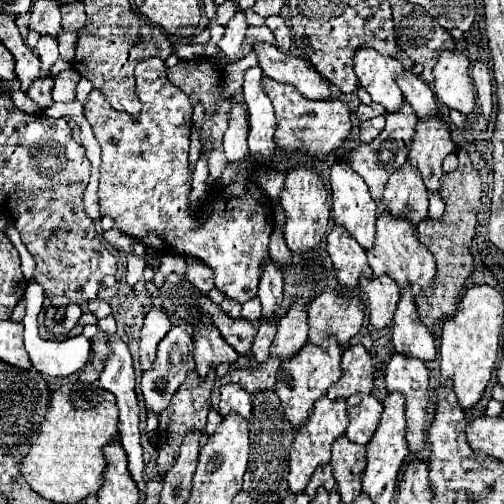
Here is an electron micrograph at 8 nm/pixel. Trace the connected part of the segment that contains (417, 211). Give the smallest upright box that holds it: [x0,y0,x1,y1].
[384,165,428,225]

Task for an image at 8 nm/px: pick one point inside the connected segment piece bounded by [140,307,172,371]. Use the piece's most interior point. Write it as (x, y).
(156, 325)

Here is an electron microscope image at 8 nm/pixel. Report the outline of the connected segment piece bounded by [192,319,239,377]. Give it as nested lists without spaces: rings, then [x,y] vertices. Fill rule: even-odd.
[[[206,323],[196,327],[192,333],[194,339],[194,361],[196,371],[200,377],[206,377],[206,373],[223,363],[233,364],[238,359],[238,353],[220,337],[220,333]]]

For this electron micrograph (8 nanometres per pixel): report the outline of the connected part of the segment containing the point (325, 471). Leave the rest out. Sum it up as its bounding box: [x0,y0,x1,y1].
[306,465,334,499]

